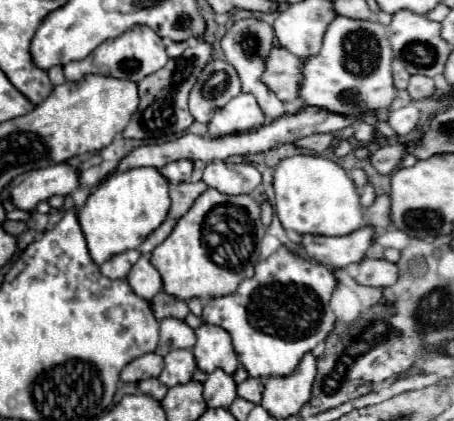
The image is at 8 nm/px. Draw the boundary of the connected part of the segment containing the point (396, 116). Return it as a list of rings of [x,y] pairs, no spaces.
[[[409,102],[407,106],[401,106],[401,108],[395,108],[387,114],[387,122],[391,124],[391,128],[399,134],[399,136],[405,136],[409,134],[417,122],[419,122],[419,108],[415,102]]]

